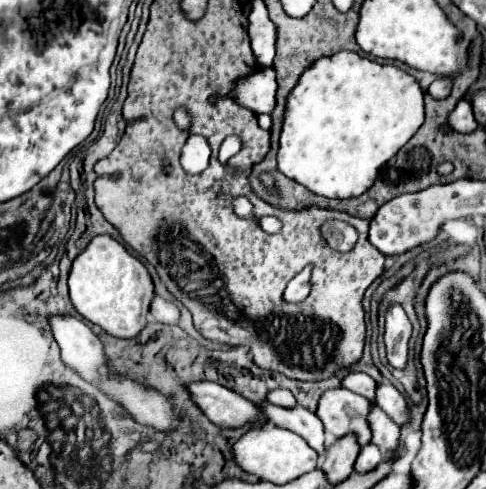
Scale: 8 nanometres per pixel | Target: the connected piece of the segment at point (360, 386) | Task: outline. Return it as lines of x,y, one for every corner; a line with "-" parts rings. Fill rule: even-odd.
348,373
342,379
342,387
352,393
358,393
370,401
376,397
376,381
366,373

